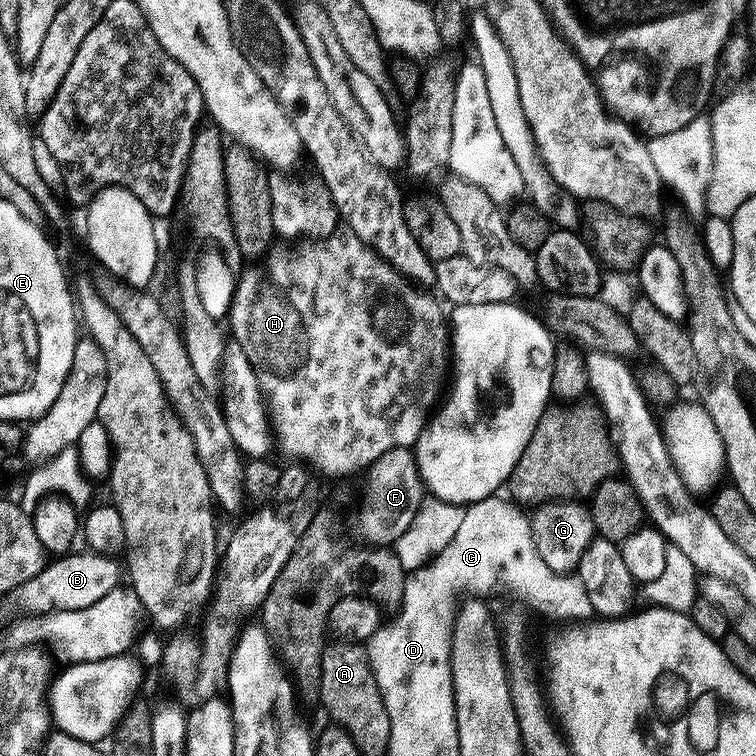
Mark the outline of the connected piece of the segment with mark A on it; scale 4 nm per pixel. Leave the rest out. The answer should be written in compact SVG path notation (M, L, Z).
M356 642L329 643L318 657L318 693L324 708L335 723L350 734L362 750L387 745L390 738L390 717L383 704L378 682L372 673L367 651Z

